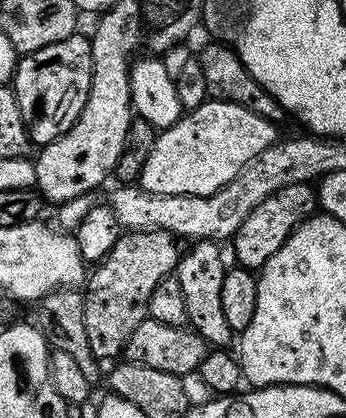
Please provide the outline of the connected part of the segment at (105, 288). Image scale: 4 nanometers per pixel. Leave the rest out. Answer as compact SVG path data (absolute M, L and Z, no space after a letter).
M126 231L119 234L116 245L89 272L83 294L84 326L92 353L99 361L117 360L132 329L147 319L152 289L175 274L180 258L178 243L166 231Z

